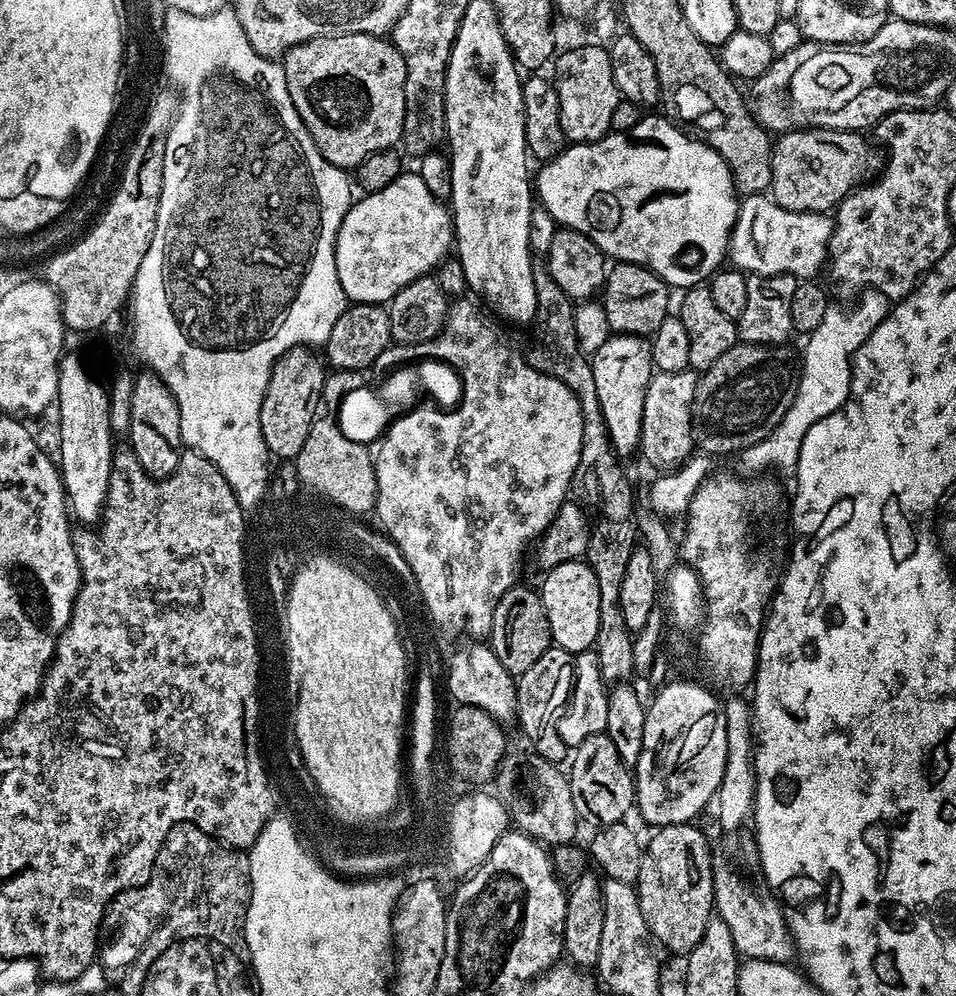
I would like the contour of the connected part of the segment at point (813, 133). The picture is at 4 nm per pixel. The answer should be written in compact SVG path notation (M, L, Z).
M803 126L785 131L772 145L772 186L770 189L772 199L786 210L831 213L836 205L841 204L851 192L855 192L865 182L871 181L881 171L881 149L871 139L868 141L864 136L867 135L856 130L843 132L833 128L805 128Z

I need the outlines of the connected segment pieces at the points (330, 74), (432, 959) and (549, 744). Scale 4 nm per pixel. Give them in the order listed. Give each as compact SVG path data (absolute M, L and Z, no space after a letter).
M370 34L323 36L317 40L302 42L285 52L282 57L282 67L286 74L286 86L290 90L290 98L294 102L294 110L298 110L298 114L310 134L310 138L316 143L322 158L326 158L326 162L330 162L334 166L345 170L354 170L362 161L370 158L370 154L389 151L393 146L401 143L404 134L404 115L406 114L406 62L402 58L400 51L396 49L395 44L387 39L371 36Z
M422 880L415 884L413 890L403 897L397 905L396 911L392 918L392 934L394 950L402 950L402 964L394 964L394 966L402 966L402 976L404 978L420 978L426 972L430 972L428 966L442 966L442 957L446 948L446 924L447 903L445 897L439 888L430 880Z
M553 646L546 654L542 654L542 658L538 658L538 662L534 662L534 666L530 666L530 670L523 672L516 680L518 725L520 724L521 730L524 731L525 738L532 743L532 752L548 763L559 766L570 756L570 750L562 742L562 738L558 738L556 723L572 692L573 663L573 653Z

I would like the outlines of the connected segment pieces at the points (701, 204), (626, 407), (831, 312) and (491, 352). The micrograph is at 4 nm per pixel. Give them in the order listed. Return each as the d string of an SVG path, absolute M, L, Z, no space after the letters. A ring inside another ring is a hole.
M656 114L641 115L638 126L634 126L625 132L612 132L603 136L601 140L595 140L593 144L569 143L552 160L543 161L539 165L540 173L537 176L535 173L534 176L534 196L539 207L545 208L556 219L559 227L580 231L601 249L605 257L616 262L637 264L643 268L648 268L654 274L658 274L658 278L663 280L669 289L687 290L695 288L697 284L705 283L725 263L728 255L728 239L740 209L740 200L738 199L736 184L732 180L732 172L726 166L724 159L711 146L685 132L683 128L673 123L667 115L652 115Z
M612 334L598 350L591 353L590 363L594 374L594 390L598 390L598 406L602 408L602 418L606 422L608 437L612 443L612 450L617 457L625 458L631 452L635 453L640 446L640 431L642 430L642 410L646 402L648 383L654 375L652 363L652 345L642 336L625 336Z
M872 288L863 289L856 299L856 304L848 308L831 303L819 326L809 333L804 358L800 361L794 402L766 438L737 453L734 467L737 475L744 479L755 479L770 468L793 471L800 457L802 440L810 426L843 409L852 384L852 357L861 348L862 342L885 320L892 305L888 296Z
M456 298L451 301L448 309L448 323L444 325L443 332L438 333L434 339L427 340L425 344L393 343L376 359L375 367L392 370L397 366L410 365L417 361L440 360L456 370L462 383L468 380L468 396L480 396L480 400L484 400L484 408L472 408L472 404L468 404L468 408L464 408L460 416L444 416L444 436L448 436L448 424L456 424L456 428L464 428L464 448L468 448L468 452L424 452L424 448L428 448L428 440L408 440L408 420L404 420L404 424L400 424L396 432L384 432L378 444L380 449L375 449L374 452L376 466L374 516L380 519L379 527L386 533L388 539L396 544L398 550L405 556L406 562L409 563L410 570L413 571L415 587L422 594L422 598L426 598L427 614L435 621L440 620L440 624L446 629L459 632L460 629L469 628L470 638L484 638L492 631L494 606L498 606L502 594L517 587L519 580L516 579L520 576L520 563L524 560L524 551L527 548L529 551L533 541L548 529L550 522L558 514L561 504L569 499L572 479L578 470L578 462L582 458L582 406L578 406L578 398L570 390L570 386L566 386L558 378L534 370L534 366L530 366L519 351L515 352L504 341L503 334L484 317L485 309L475 299L472 299L473 301L464 299ZM476 380L484 380L484 384L492 380L496 388L472 388Z

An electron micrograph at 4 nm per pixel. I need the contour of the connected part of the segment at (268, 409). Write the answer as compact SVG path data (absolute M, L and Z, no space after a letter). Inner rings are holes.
M301 346L282 353L276 360L276 365L272 367L270 382L262 398L260 411L262 438L273 457L281 456L288 462L295 461L296 455L306 442L306 434L310 434L312 418L316 414L318 398L324 385L325 361L312 352L315 351L311 347Z

